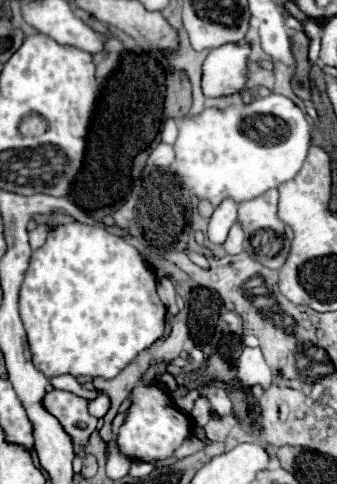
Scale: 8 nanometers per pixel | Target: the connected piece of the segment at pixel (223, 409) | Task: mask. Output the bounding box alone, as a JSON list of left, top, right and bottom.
[199,386,231,416]

